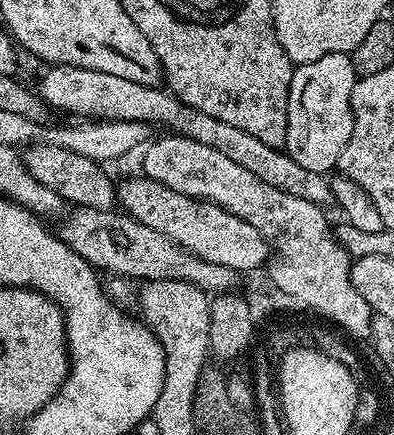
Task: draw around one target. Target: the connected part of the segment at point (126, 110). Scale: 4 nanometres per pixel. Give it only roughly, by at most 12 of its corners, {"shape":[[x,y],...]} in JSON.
{"shape":[[46,67],[50,109],[203,142],[255,178],[322,206],[331,184],[282,149],[164,87]]}

